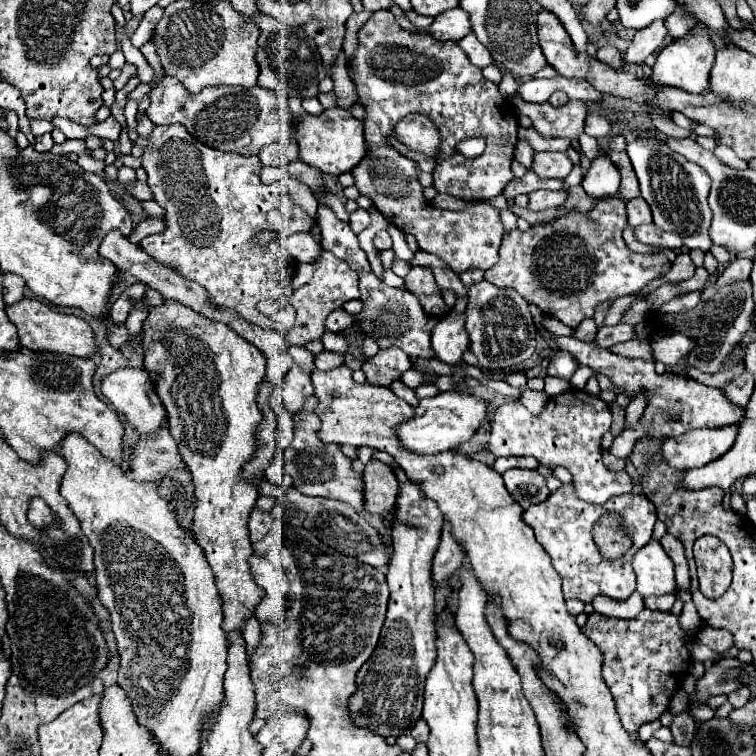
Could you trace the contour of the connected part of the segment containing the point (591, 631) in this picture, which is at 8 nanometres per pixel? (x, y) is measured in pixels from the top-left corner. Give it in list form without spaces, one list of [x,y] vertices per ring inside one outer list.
[[[643,609],[639,613],[639,617],[635,619],[611,619],[611,617],[603,617],[599,613],[589,615],[587,623],[581,627],[581,631],[601,649],[601,653],[605,655],[603,661],[603,679],[611,689],[611,695],[617,703],[617,713],[621,717],[623,727],[629,733],[635,733],[643,723],[659,719],[659,715],[663,711],[669,709],[669,699],[675,691],[681,689],[683,679],[689,675],[689,665],[691,665],[691,639],[681,631],[677,617],[671,615],[669,611],[651,611],[651,609]]]

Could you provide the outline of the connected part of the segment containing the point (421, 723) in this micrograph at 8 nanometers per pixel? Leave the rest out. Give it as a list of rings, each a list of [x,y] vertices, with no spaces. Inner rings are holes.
[[[419,719],[413,725],[413,737],[417,739],[417,743],[427,743],[427,735],[429,735],[429,727],[427,727],[425,719]]]

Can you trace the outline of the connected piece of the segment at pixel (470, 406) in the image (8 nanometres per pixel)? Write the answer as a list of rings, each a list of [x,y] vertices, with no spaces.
[[[465,391],[439,393],[431,399],[421,399],[419,407],[415,407],[415,417],[409,423],[399,425],[399,439],[409,451],[417,451],[417,453],[451,451],[473,437],[473,433],[483,423],[487,411],[489,407],[483,399],[469,395]]]

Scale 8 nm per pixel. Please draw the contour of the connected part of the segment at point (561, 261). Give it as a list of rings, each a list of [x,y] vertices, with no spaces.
[[[617,197],[601,199],[591,213],[571,213],[547,225],[533,225],[529,231],[509,231],[503,237],[499,249],[499,261],[485,271],[485,279],[497,287],[513,287],[527,303],[535,303],[545,315],[551,315],[575,329],[583,319],[591,319],[595,307],[613,301],[621,295],[639,293],[649,281],[663,277],[671,269],[671,261],[665,253],[633,253],[625,245],[621,231],[627,223],[625,203]]]

